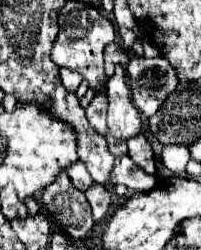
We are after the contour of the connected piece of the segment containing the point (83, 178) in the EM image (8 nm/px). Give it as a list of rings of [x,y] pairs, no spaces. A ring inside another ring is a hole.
[[[76,161],[76,163],[70,167],[70,171],[66,171],[66,175],[70,177],[72,185],[76,185],[80,191],[86,191],[86,189],[94,183],[92,177],[90,177],[90,173],[88,173],[86,167],[82,165],[82,161]]]

